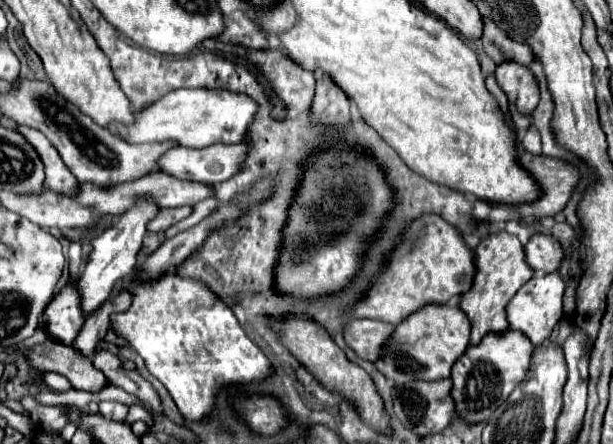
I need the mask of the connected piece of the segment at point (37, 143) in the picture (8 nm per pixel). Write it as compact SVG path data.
M19 126L17 128L23 136L27 136L27 140L35 146L35 150L39 152L43 164L45 164L45 186L53 192L59 192L67 198L77 198L79 196L79 182L75 180L75 176L69 172L69 168L63 164L61 156L57 154L57 150L51 146L51 142L35 128L29 126Z

